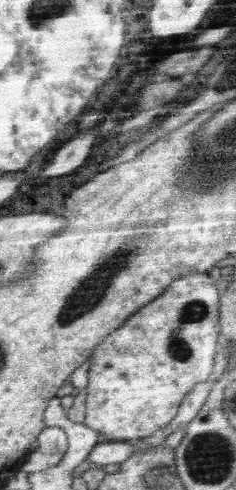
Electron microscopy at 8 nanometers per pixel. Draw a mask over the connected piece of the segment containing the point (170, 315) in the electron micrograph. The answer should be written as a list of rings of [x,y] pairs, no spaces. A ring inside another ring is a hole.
[[[195,272],[194,274],[186,275],[184,278],[179,278],[162,295],[153,299],[152,302],[138,310],[136,314],[126,319],[126,322],[122,323],[118,330],[114,330],[113,333],[102,339],[102,342],[98,343],[96,349],[90,355],[88,385],[85,387],[87,389],[87,397],[85,399],[86,415],[83,424],[90,429],[96,430],[100,434],[101,440],[114,442],[133,442],[138,441],[139,438],[149,438],[151,435],[155,435],[160,427],[166,427],[178,413],[180,402],[182,402],[182,398],[186,396],[186,393],[194,388],[196,384],[208,379],[212,373],[213,359],[215,358],[215,352],[220,340],[220,318],[218,318],[218,315],[220,315],[220,293],[218,293],[218,287],[208,277],[208,273]]]

